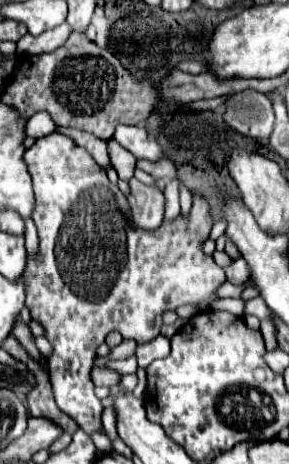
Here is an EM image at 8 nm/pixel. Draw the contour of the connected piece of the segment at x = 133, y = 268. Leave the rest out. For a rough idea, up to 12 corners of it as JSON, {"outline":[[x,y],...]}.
{"outline":[[57,132],[25,150],[41,260],[25,304],[57,406],[87,434],[115,330],[225,282],[213,220],[127,226],[125,196]]}

